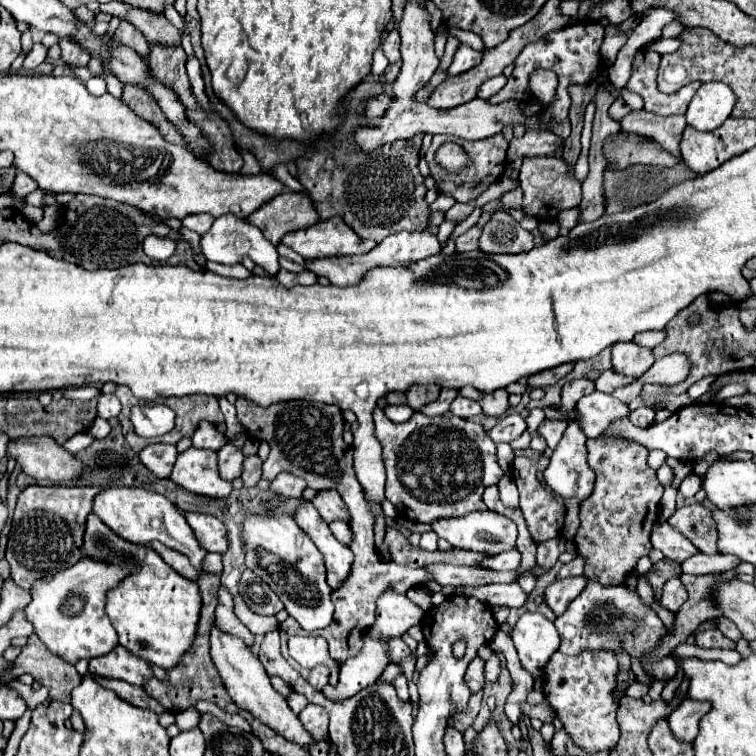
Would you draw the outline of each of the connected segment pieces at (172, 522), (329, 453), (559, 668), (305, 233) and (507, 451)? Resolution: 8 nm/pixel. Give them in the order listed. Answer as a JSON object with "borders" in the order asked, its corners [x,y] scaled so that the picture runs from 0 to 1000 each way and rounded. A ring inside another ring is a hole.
{"borders":[[[[142,644],[136,652],[128,655],[123,665],[123,679],[160,713],[179,721],[197,721],[200,716],[213,716],[221,724],[247,734],[250,742],[255,742],[255,750],[266,755],[266,742],[274,734],[274,729],[266,729],[266,721],[255,710],[255,702],[247,694],[245,684],[216,655],[179,644]]],[[[316,525],[313,546],[335,581],[353,583],[358,589],[358,599],[353,610],[348,612],[348,634],[361,636],[372,623],[382,623],[403,634],[406,642],[414,647],[448,649],[456,668],[462,671],[462,679],[464,679],[462,694],[467,700],[467,716],[462,724],[470,731],[470,745],[464,750],[464,761],[459,771],[440,784],[440,798],[443,798],[440,821],[435,824],[435,829],[422,832],[422,840],[430,843],[435,851],[435,866],[443,874],[456,877],[462,869],[470,869],[478,861],[478,853],[480,853],[478,835],[493,827],[496,795],[509,779],[517,776],[525,784],[538,784],[538,779],[562,774],[573,769],[573,763],[565,753],[546,753],[546,750],[525,747],[520,742],[517,745],[501,742],[496,713],[493,713],[493,692],[496,692],[496,681],[504,679],[504,671],[499,668],[488,671],[480,644],[475,642],[470,631],[467,594],[454,583],[456,557],[448,538],[430,536],[430,533],[409,533],[409,530],[380,530],[380,533],[366,533],[345,541],[343,536]]],[[[774,861],[763,869],[734,864],[718,885],[718,919],[721,919],[724,930],[729,933],[729,938],[734,940],[739,954],[745,956],[745,964],[755,975],[755,980],[763,988],[774,991],[776,996],[806,993],[816,985],[816,978],[819,978],[819,956],[813,951],[816,938],[819,938],[819,933],[813,927],[816,890],[819,890],[816,872],[813,872],[813,864],[808,864],[808,861],[784,861],[784,864]]],[[[454,290],[422,292],[414,300],[382,308],[372,316],[372,321],[382,324],[401,343],[417,340],[438,340],[438,337],[480,337],[488,335],[499,319],[478,316]]],[[[660,586],[657,589],[657,607],[660,607],[660,615],[665,623],[673,623],[676,620],[676,612],[681,607],[681,599],[676,594],[673,586]]]]}

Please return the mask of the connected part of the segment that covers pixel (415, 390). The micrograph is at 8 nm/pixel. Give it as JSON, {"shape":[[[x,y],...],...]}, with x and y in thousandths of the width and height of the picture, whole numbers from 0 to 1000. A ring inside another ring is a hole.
{"shape":[[[546,509],[546,512],[538,517],[541,538],[544,538],[546,544],[557,544],[560,536],[578,530],[581,517],[583,517],[581,512],[557,512],[557,509]]]}

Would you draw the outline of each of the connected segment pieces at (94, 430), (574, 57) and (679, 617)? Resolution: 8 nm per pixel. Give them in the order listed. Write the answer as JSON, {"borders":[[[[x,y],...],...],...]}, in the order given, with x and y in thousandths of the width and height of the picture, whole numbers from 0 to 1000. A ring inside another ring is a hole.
{"borders":[[[[128,552],[128,554],[123,557],[120,567],[118,567],[118,573],[120,573],[126,581],[136,581],[136,578],[142,578],[144,570],[147,570],[147,562],[144,562],[139,554],[134,554],[134,552]]],[[[766,28],[758,30],[753,36],[745,36],[739,41],[729,41],[724,46],[718,46],[713,54],[700,57],[684,75],[681,81],[681,91],[676,97],[676,102],[671,104],[671,112],[647,131],[647,136],[665,136],[673,131],[687,131],[687,134],[700,134],[705,131],[702,120],[700,120],[700,99],[708,91],[729,91],[737,97],[739,102],[739,112],[734,120],[734,131],[729,134],[729,139],[724,139],[726,147],[726,157],[731,157],[734,168],[731,176],[737,181],[750,181],[755,176],[755,165],[750,157],[753,142],[755,142],[755,128],[753,128],[753,115],[755,112],[771,112],[782,107],[784,94],[790,94],[795,86],[795,73],[792,73],[792,62],[798,57],[798,33],[795,30],[784,30],[784,28]]],[[[901,761],[901,769],[911,784],[911,792],[903,798],[903,803],[893,811],[893,837],[882,837],[866,864],[866,869],[888,866],[888,861],[906,851],[906,845],[925,829],[925,824],[935,819],[954,816],[954,808],[946,803],[940,790],[940,776],[946,769],[951,769],[943,761]]]]}

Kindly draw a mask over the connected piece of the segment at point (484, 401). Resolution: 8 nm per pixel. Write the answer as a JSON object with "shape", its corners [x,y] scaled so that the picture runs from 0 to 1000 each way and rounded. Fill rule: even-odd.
{"shape":[[[612,512],[610,522],[631,530],[639,538],[639,546],[647,552],[660,552],[663,546],[668,546],[673,541],[673,530],[671,530],[673,520],[668,515],[652,517],[652,520],[634,520],[626,512]]]}

